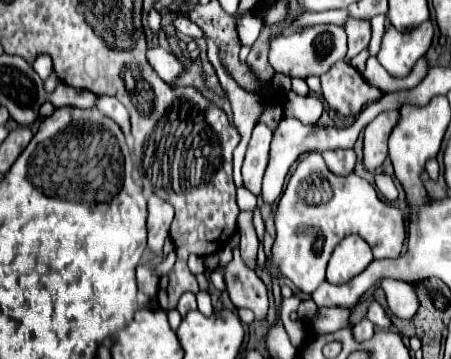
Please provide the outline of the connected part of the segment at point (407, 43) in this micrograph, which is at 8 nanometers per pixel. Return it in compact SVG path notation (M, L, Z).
M425 21L411 31L397 31L391 25L383 35L383 45L377 55L379 63L397 79L411 73L411 67L421 59L433 41L433 23Z

